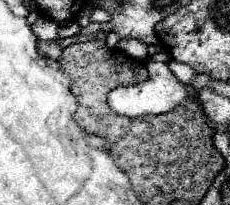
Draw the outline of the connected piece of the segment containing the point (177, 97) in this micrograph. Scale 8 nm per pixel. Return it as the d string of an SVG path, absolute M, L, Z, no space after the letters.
M150 60L146 64L148 68L148 80L134 84L134 86L118 86L108 94L108 106L122 116L130 116L130 118L138 118L138 116L146 116L146 114L166 114L170 110L174 110L176 106L182 106L184 102L188 102L188 98L192 98L190 90L180 84L174 74L168 70L168 64L164 62L154 62Z

